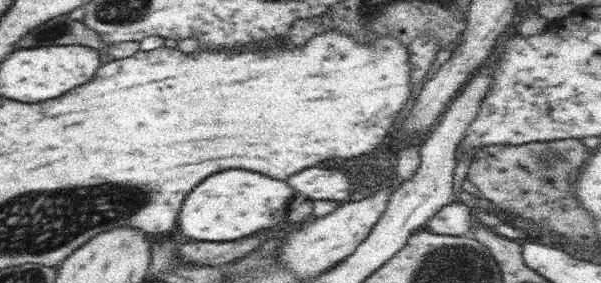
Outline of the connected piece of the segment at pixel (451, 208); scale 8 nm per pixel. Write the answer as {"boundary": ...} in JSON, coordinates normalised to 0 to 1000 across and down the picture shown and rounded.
{"boundary":[[[747,717],[729,742],[705,806],[724,827],[779,834],[787,770],[784,739],[772,717]]]}

